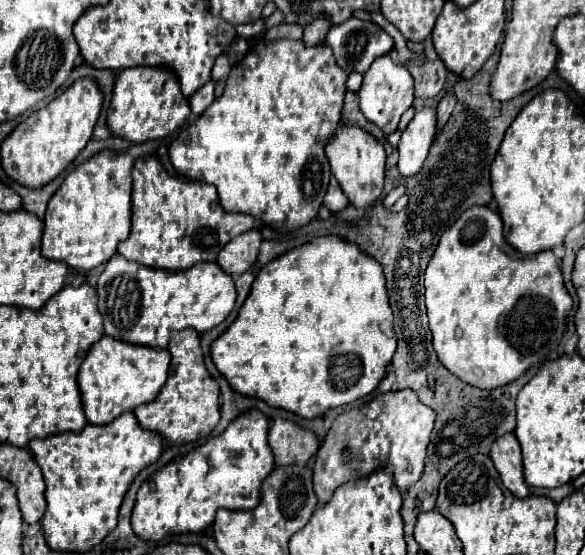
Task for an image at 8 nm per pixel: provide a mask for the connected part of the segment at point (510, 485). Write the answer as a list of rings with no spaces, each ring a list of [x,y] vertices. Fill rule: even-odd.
[[[507,433],[493,443],[491,459],[493,459],[495,469],[501,475],[501,481],[505,483],[505,487],[511,493],[515,493],[517,497],[527,497],[529,487],[523,481],[521,447],[519,447],[519,441],[513,433]]]

